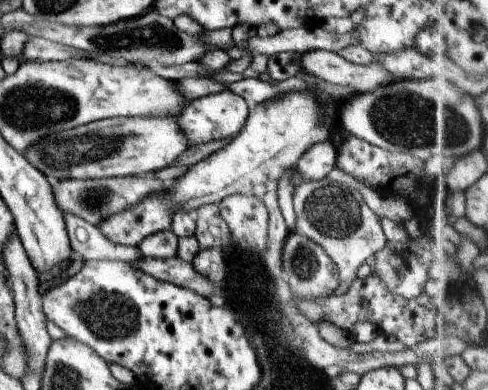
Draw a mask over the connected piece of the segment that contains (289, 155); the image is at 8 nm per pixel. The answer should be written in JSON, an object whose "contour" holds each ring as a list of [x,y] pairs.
{"contour":[[[310,90],[287,92],[281,94],[280,97],[274,97],[268,99],[268,101],[258,103],[254,109],[249,111],[248,119],[238,135],[233,136],[228,144],[214,151],[212,155],[208,155],[208,157],[204,157],[202,161],[198,161],[198,163],[189,166],[184,175],[177,179],[172,185],[166,187],[164,195],[148,195],[148,197],[142,199],[140,203],[136,203],[136,205],[124,209],[124,211],[120,211],[120,213],[114,213],[114,215],[108,216],[108,219],[104,219],[104,221],[98,225],[98,229],[100,229],[112,243],[136,247],[145,237],[153,233],[170,230],[172,215],[176,213],[178,208],[189,209],[190,212],[195,214],[197,209],[200,209],[203,205],[219,204],[220,201],[226,200],[227,197],[231,195],[256,197],[256,199],[262,199],[262,203],[266,205],[269,215],[268,243],[266,243],[266,249],[263,251],[267,266],[266,270],[273,275],[281,275],[283,272],[283,247],[289,231],[278,203],[278,183],[280,183],[280,177],[282,177],[288,169],[296,166],[296,162],[300,159],[300,156],[304,155],[304,152],[308,151],[309,147],[312,147],[312,145],[318,142],[329,141],[330,127],[334,123],[337,123],[338,120],[340,103],[337,104],[337,110],[333,109],[333,115],[329,116],[326,120],[324,119],[322,122],[322,118],[327,116],[327,113],[322,108],[317,94],[318,91]]]}

